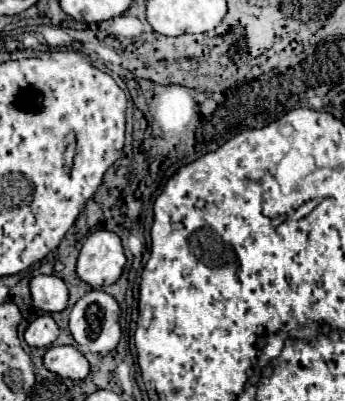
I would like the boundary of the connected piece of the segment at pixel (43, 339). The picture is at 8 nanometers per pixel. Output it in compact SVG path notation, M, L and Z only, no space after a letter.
M50 315L36 317L24 333L24 339L30 347L50 347L56 341L56 337L58 337L58 325Z

